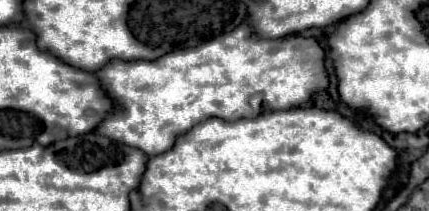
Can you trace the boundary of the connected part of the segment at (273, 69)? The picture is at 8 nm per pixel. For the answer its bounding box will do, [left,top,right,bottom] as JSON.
[97,23,329,157]

